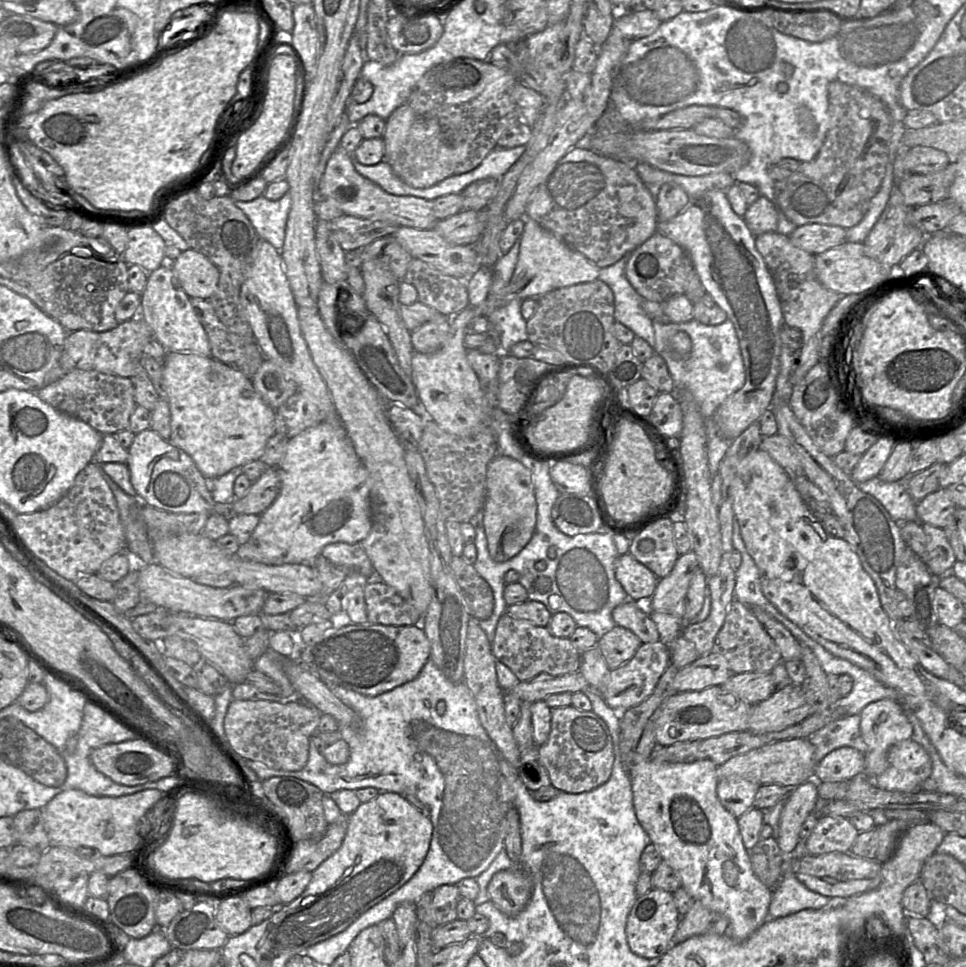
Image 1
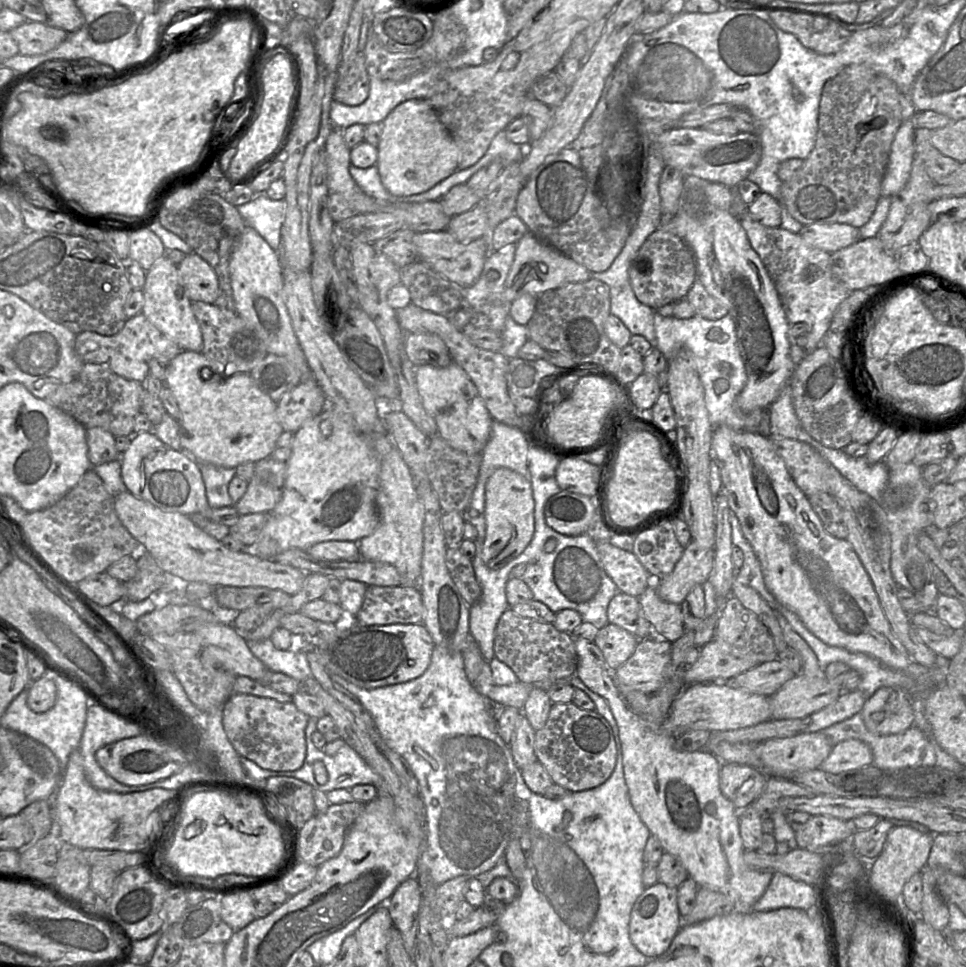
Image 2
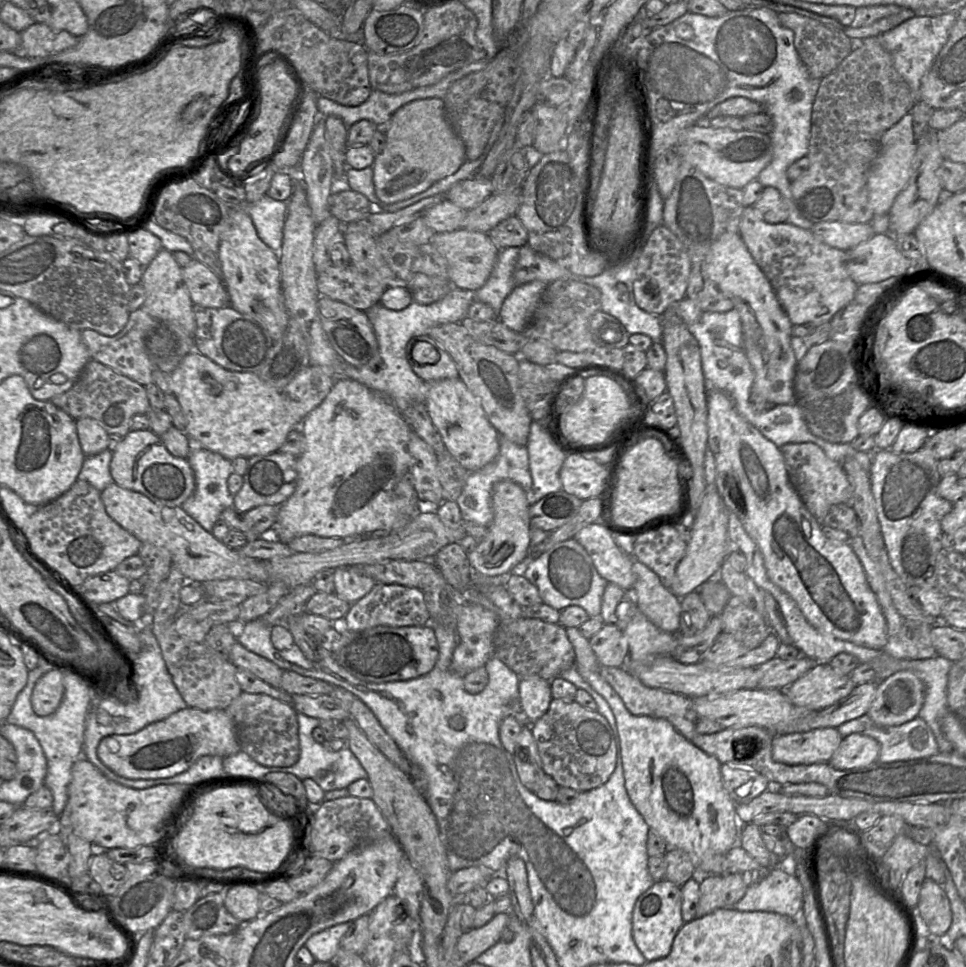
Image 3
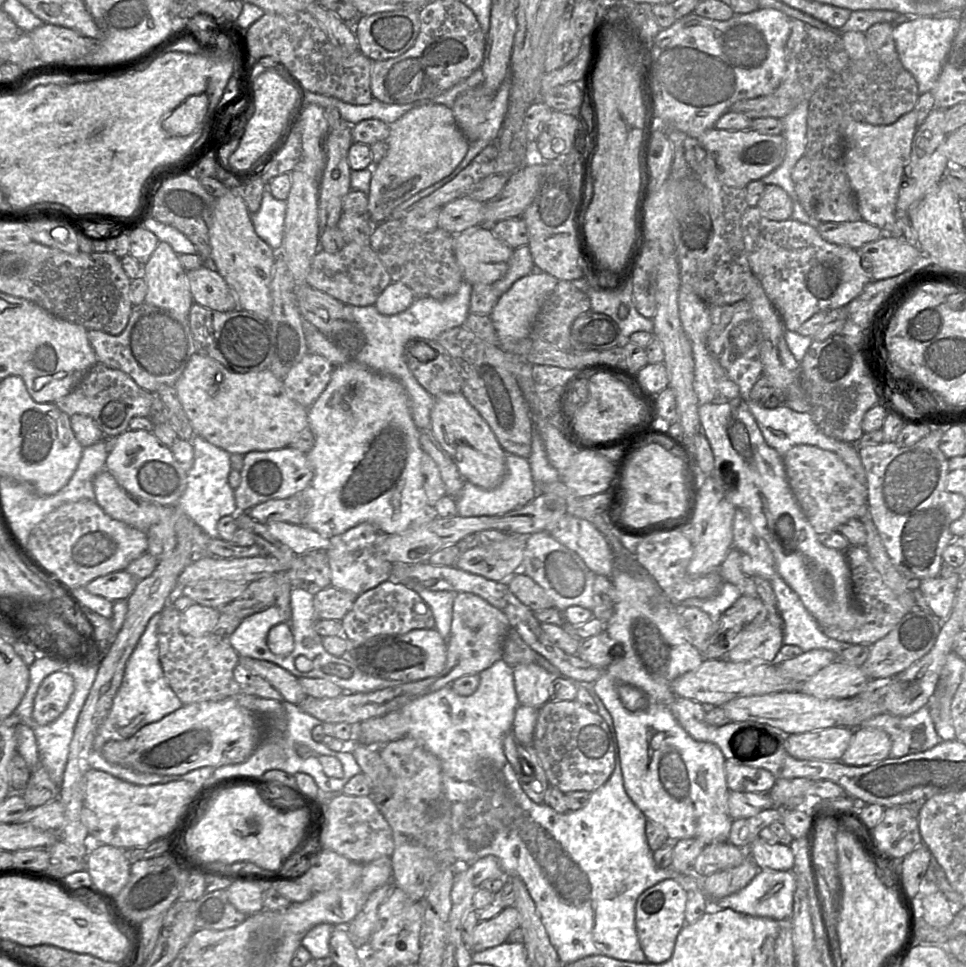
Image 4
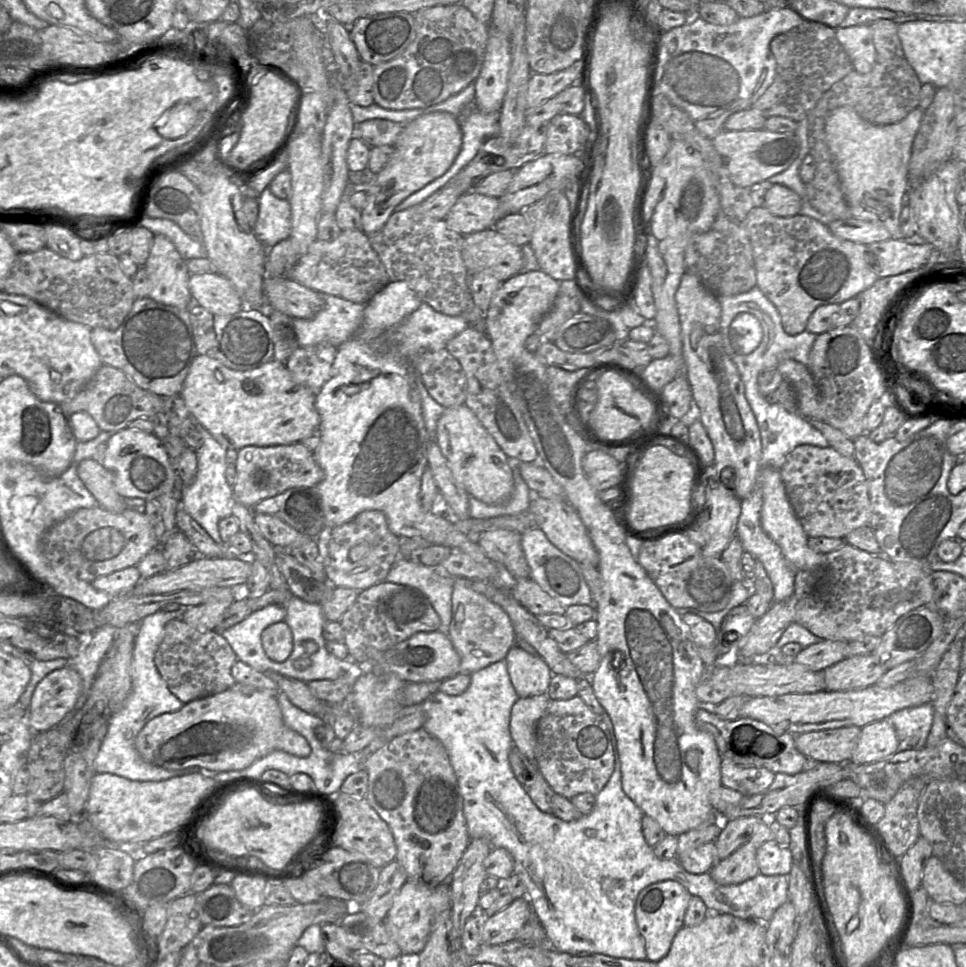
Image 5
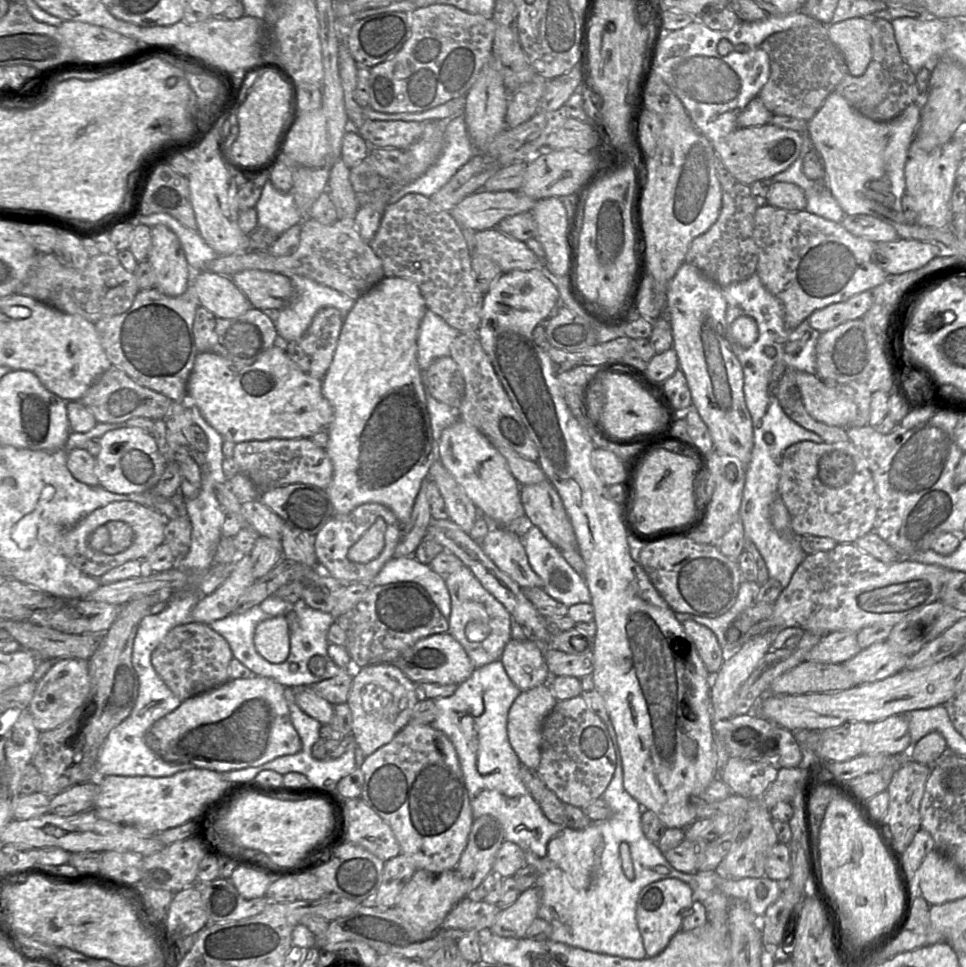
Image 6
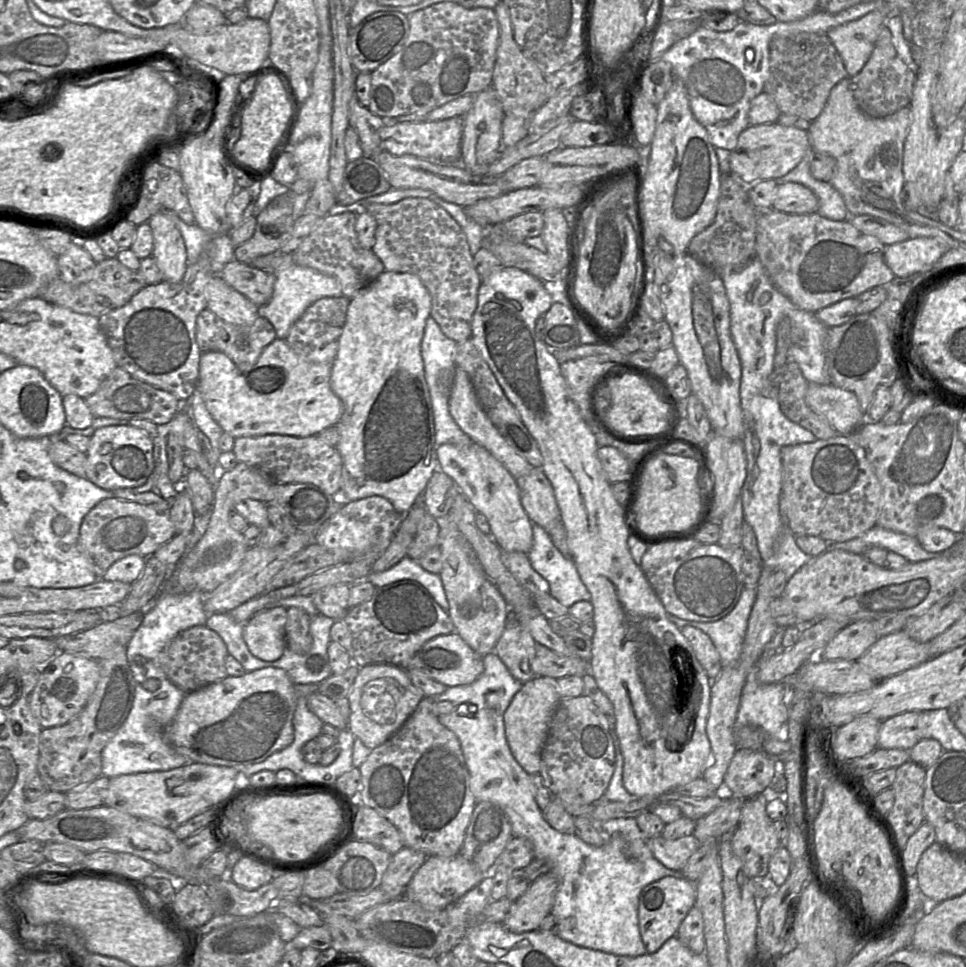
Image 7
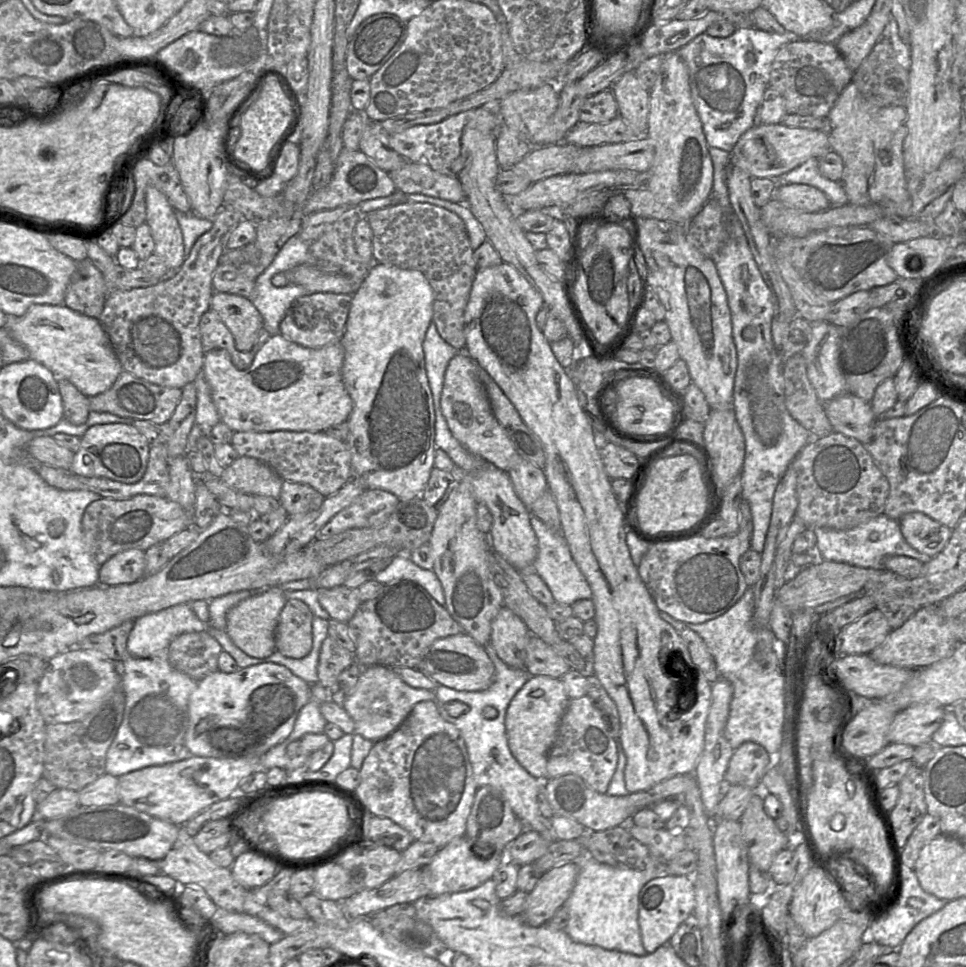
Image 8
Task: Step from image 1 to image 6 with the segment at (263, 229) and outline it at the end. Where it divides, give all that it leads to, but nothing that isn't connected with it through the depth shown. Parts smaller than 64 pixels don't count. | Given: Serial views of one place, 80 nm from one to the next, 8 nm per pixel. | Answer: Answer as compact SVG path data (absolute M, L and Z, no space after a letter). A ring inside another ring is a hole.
M270 180L265 183L255 208L258 226L277 236L302 222L292 193L279 192Z

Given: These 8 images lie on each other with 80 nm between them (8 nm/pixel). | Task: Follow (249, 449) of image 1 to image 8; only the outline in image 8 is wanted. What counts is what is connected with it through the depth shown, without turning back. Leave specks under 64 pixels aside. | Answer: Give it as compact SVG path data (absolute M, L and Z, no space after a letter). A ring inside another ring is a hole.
M273 334L257 351L251 366L238 369L227 350L217 349L204 355L203 374L220 421L233 432L325 432L331 426L347 422L353 402L342 379L344 349L341 342L322 348L306 348L281 334Z

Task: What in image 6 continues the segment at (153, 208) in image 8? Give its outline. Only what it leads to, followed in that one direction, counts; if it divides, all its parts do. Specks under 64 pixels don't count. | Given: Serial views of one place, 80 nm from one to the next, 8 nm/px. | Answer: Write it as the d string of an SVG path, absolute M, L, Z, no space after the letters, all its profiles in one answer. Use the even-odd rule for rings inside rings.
M159 224L151 228L151 239L147 261L155 272L156 288L171 297L183 294L192 283L194 272L179 238L167 226Z

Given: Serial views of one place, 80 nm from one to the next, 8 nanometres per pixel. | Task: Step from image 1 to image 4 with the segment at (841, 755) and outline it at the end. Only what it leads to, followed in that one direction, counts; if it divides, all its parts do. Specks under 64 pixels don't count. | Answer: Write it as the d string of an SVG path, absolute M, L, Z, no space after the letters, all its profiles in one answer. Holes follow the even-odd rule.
M856 728L840 761L851 766L873 764L888 758L891 746L891 739L884 731Z

